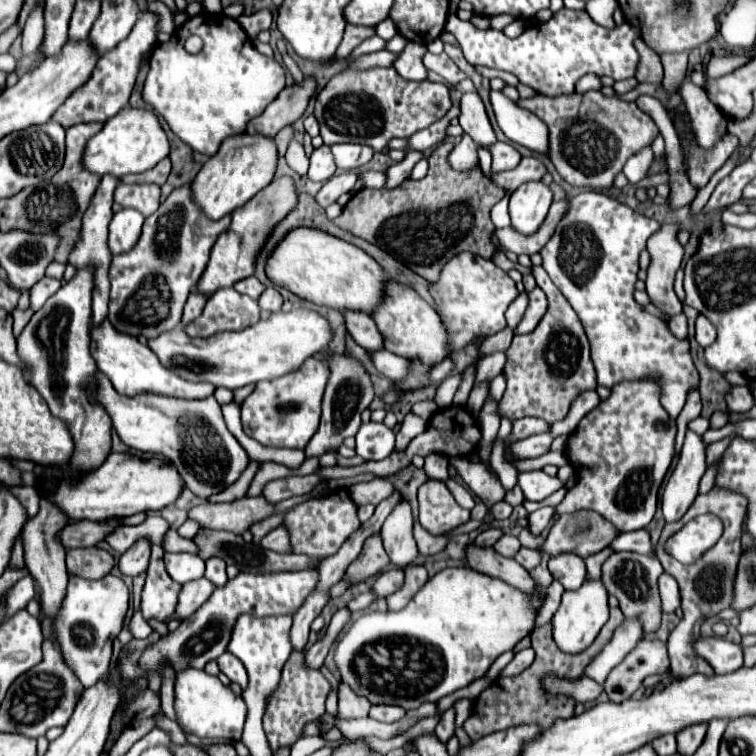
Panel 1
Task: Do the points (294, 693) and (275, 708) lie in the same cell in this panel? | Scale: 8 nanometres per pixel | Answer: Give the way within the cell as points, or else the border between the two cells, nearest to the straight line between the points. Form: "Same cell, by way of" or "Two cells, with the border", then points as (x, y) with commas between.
Same cell, by way of (288, 707)

